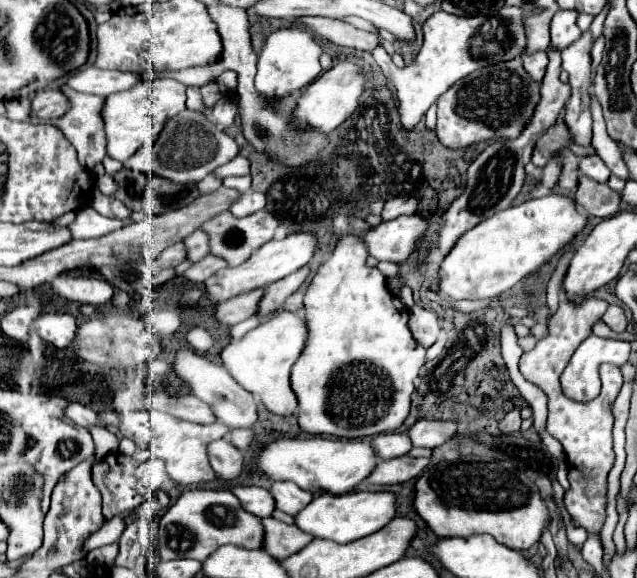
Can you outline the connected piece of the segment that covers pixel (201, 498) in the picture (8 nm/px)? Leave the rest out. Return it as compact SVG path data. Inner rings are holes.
M185 490L179 500L161 516L157 528L157 554L161 560L193 558L203 562L223 544L263 548L261 518L255 518L243 510L241 502L229 490Z

